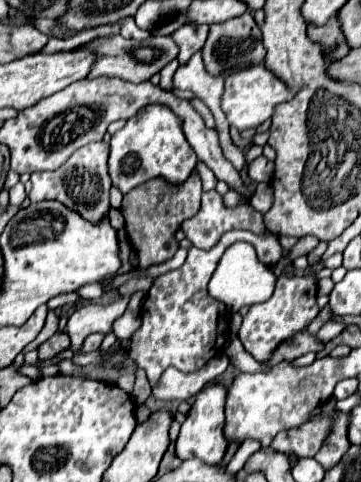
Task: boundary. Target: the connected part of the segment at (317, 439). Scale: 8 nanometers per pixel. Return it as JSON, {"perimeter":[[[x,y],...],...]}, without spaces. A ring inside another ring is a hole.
{"perimeter":[[[331,398],[329,402],[323,404],[323,414],[303,422],[303,426],[297,426],[295,430],[287,430],[287,434],[279,434],[275,442],[271,442],[269,450],[281,452],[285,456],[293,458],[313,458],[321,444],[325,442],[329,430],[331,430],[331,416],[335,412],[335,400]]]}

